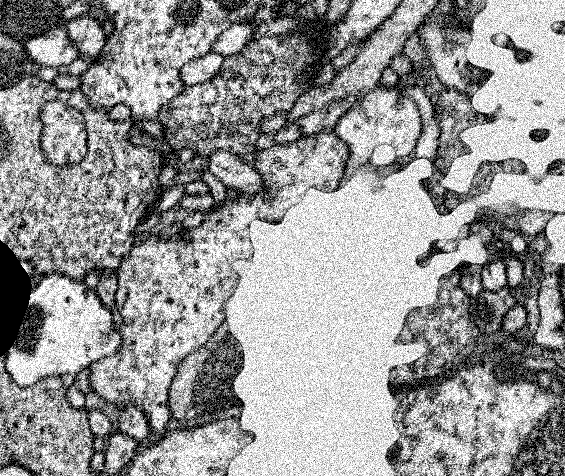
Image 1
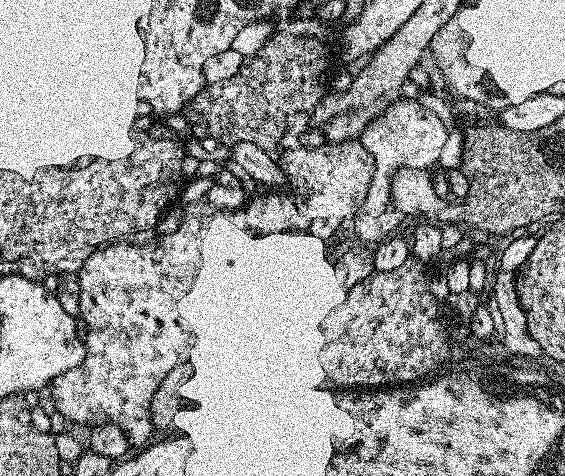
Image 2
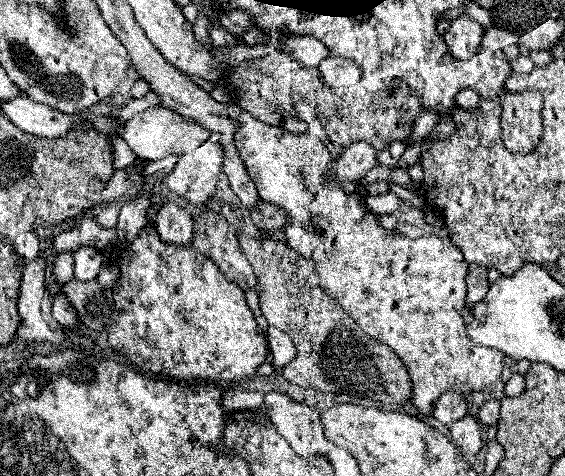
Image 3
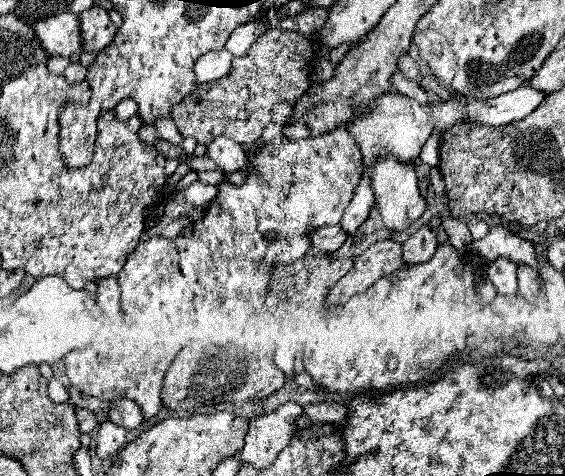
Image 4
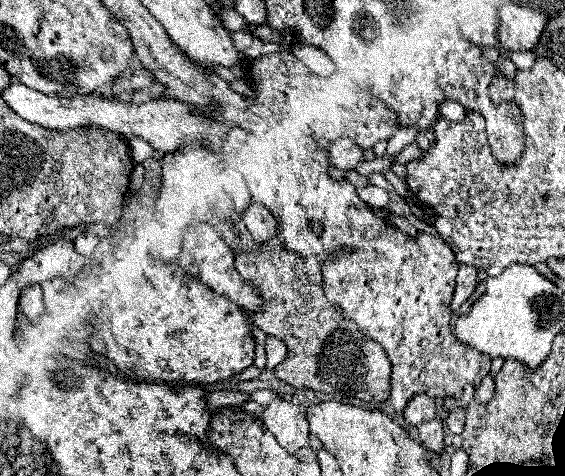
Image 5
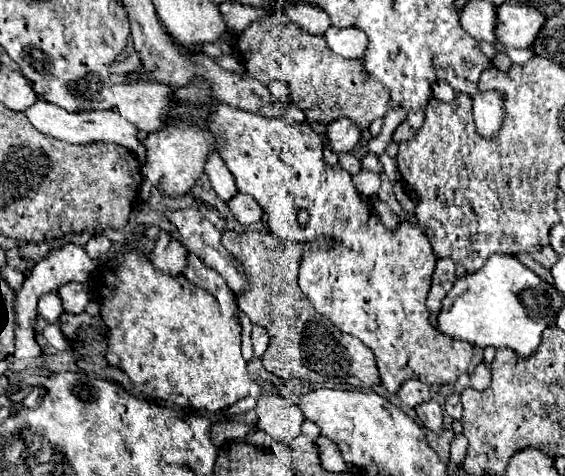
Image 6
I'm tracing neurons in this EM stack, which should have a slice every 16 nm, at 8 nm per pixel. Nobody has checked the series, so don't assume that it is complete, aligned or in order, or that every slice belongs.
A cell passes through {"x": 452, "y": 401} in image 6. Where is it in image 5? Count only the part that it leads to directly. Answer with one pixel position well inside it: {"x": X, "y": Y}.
{"x": 455, "y": 423}

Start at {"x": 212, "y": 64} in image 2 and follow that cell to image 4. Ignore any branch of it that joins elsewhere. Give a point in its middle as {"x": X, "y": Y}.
{"x": 212, "y": 67}

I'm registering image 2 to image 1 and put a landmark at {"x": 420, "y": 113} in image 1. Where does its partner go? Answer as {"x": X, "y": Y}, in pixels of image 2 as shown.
{"x": 442, "y": 123}

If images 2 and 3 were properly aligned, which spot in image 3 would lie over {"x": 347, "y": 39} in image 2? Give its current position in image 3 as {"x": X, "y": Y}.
{"x": 210, "y": 63}

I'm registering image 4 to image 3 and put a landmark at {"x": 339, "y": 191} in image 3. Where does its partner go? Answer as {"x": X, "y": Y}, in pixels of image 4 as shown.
{"x": 248, "y": 186}

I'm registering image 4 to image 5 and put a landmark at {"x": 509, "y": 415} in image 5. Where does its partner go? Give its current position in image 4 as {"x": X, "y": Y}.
{"x": 29, "y": 412}

